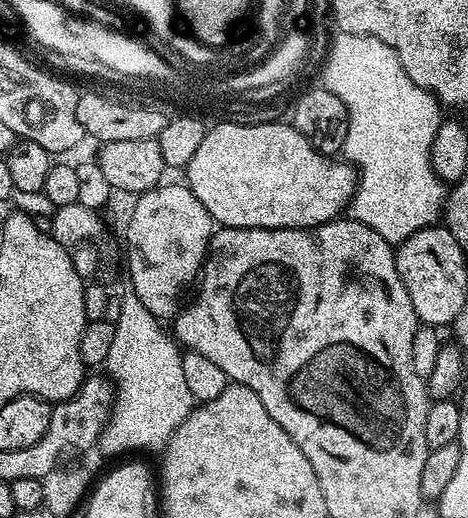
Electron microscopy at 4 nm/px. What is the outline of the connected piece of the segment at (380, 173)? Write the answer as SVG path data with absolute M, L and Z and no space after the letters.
M369 36L339 38L332 54L322 63L321 70L322 89L333 92L333 96L341 99L347 109L347 131L341 154L358 171L355 194L349 207L350 217L365 224L365 228L373 228L377 236L392 244L404 242L421 228L436 225L445 205L445 183L435 175L431 163L433 136L437 136L441 121L438 100L409 80L405 68L401 68L401 60L389 44Z

